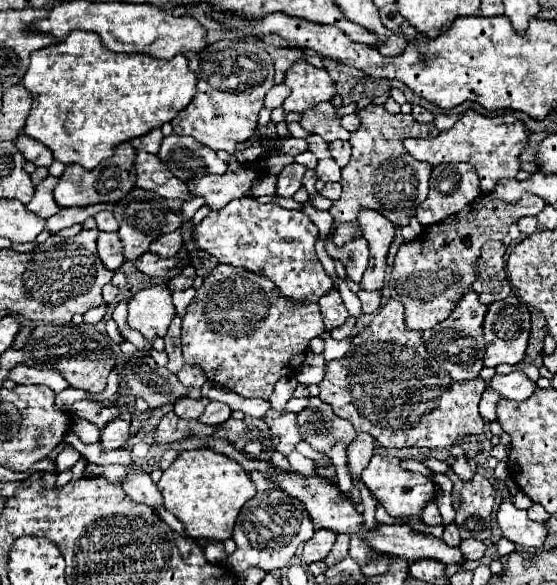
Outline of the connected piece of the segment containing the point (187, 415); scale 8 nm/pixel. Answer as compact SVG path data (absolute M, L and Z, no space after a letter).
M180 398L174 406L174 414L184 420L198 420L206 408L206 400L192 400L192 398Z

